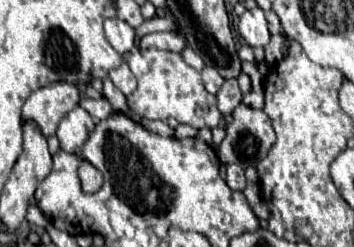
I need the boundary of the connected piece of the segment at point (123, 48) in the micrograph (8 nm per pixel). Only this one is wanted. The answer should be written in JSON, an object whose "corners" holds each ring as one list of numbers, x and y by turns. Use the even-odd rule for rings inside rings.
{"corners":[[108,18,108,20,104,22,104,34,106,34,110,46,112,46,118,54,122,54,122,56,126,56,126,54,134,48,136,32,134,32,132,26,124,24,124,20]]}

